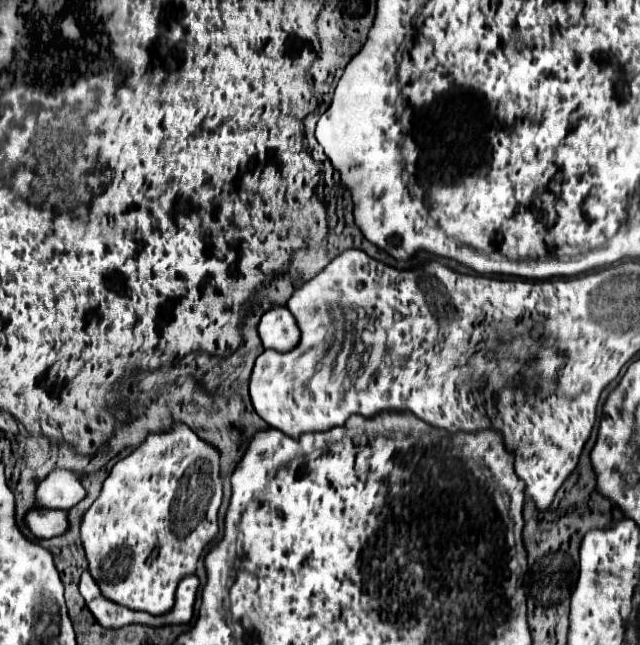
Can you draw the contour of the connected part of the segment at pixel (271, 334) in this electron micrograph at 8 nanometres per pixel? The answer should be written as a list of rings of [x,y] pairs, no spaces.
[[[274,307],[266,311],[258,325],[260,339],[266,349],[290,351],[300,341],[300,329],[286,307]]]

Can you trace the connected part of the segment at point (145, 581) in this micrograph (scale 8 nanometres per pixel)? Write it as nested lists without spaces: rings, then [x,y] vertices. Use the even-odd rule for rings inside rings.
[[[176,421],[168,431],[152,431],[126,459],[118,461],[106,477],[98,499],[82,515],[80,539],[88,559],[88,571],[100,593],[118,605],[150,615],[172,611],[178,583],[196,573],[202,551],[218,535],[218,509],[222,505],[220,451],[200,439],[186,423]]]

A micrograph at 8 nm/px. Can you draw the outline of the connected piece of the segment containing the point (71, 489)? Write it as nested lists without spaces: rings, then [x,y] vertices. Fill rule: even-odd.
[[[56,469],[44,481],[38,483],[34,497],[40,507],[46,509],[70,509],[84,499],[84,487],[78,473]]]

